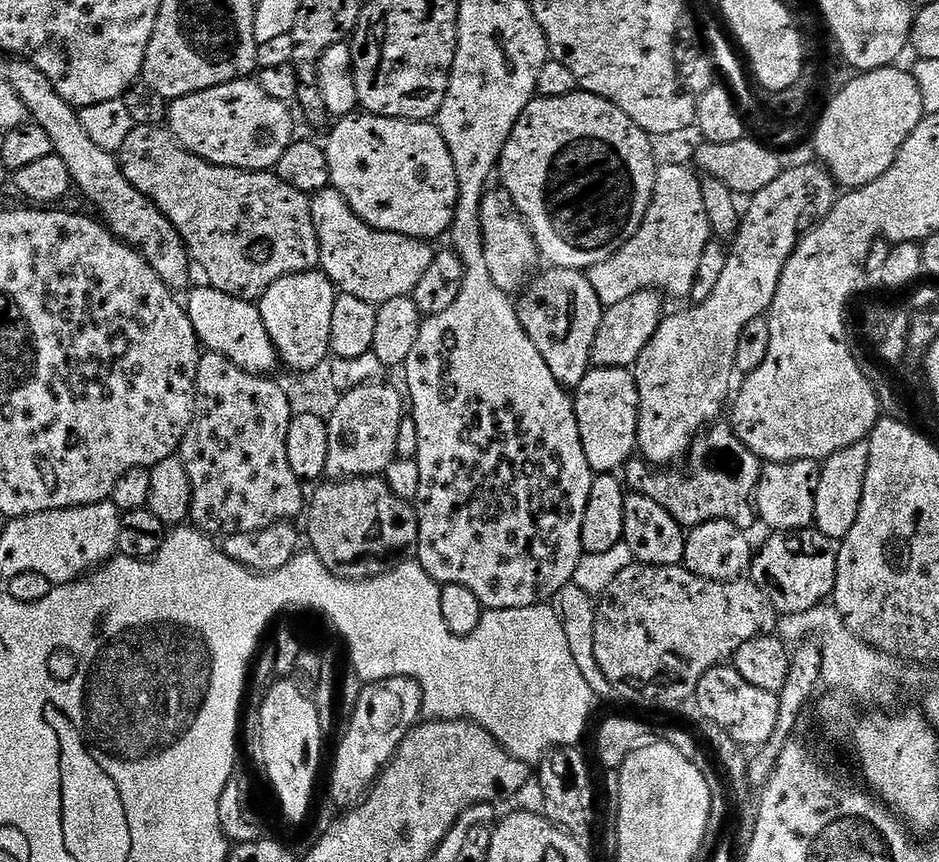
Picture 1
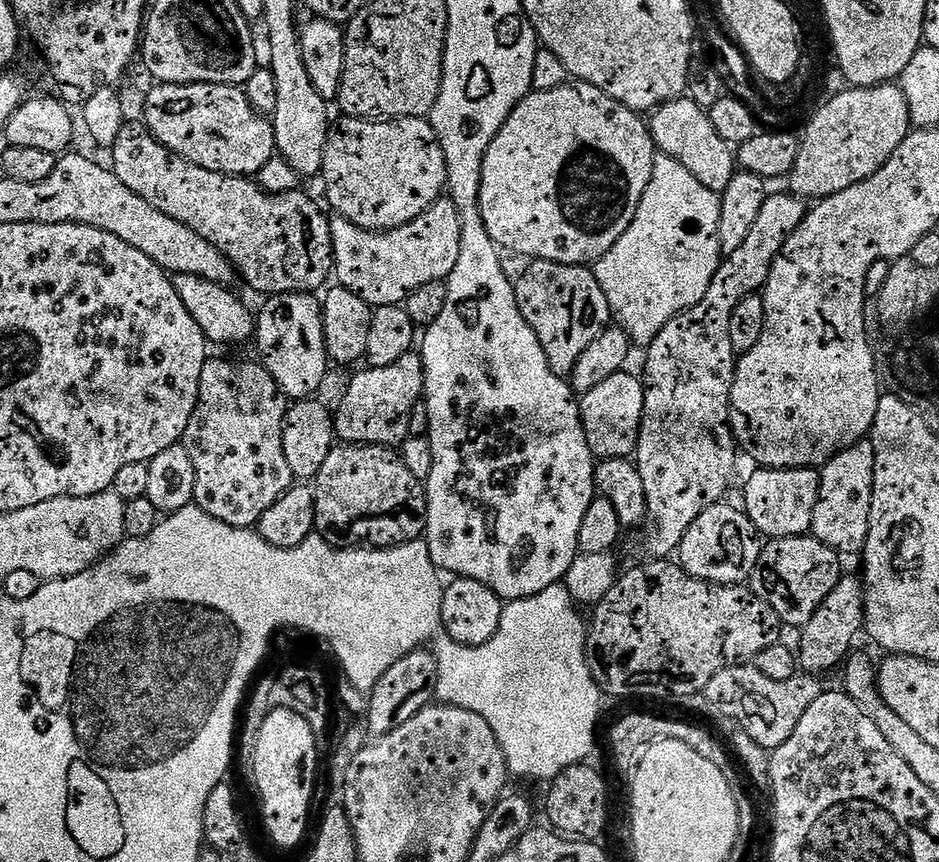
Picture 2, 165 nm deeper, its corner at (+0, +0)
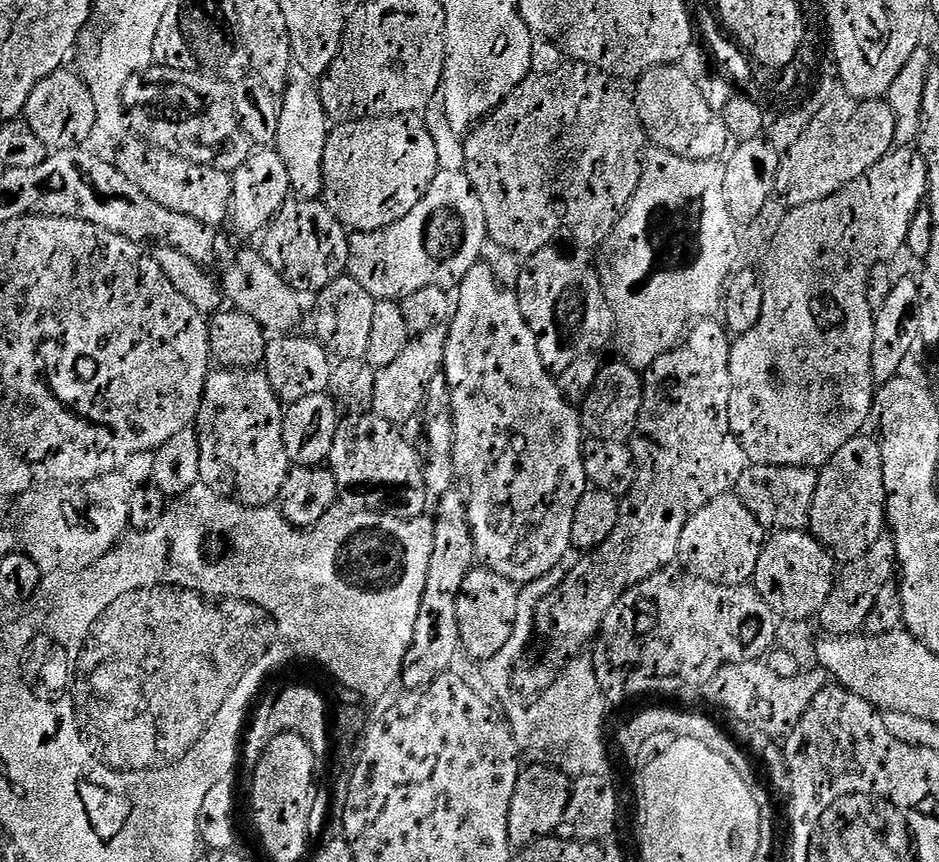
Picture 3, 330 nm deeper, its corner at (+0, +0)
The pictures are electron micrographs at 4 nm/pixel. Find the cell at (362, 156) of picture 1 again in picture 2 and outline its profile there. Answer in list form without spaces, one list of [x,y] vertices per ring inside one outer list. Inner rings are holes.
[[[418,116],[340,118],[337,124],[335,121],[325,142],[323,178],[324,192],[332,203],[331,211],[369,232],[389,232],[418,218],[434,201],[441,199],[448,182],[442,146],[431,123]]]

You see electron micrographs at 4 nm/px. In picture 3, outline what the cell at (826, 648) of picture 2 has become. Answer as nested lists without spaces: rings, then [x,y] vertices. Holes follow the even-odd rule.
[[[883,535],[874,542],[870,551],[859,558],[847,561],[836,575],[829,598],[823,603],[816,617],[819,629],[831,637],[857,635],[864,627],[870,609],[883,586],[891,583],[897,569],[897,548],[889,535]]]

